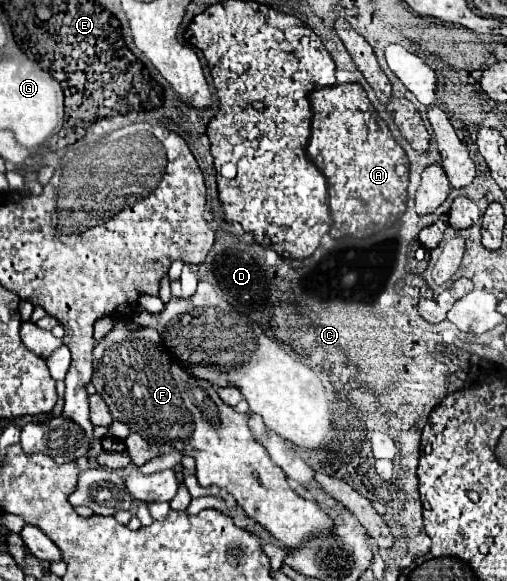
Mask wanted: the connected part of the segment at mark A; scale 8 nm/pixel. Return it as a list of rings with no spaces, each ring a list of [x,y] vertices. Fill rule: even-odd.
[[[335,84],[327,88],[317,88],[309,94],[309,102],[313,108],[313,122],[311,122],[313,128],[307,144],[307,156],[327,178],[329,202],[331,202],[329,236],[367,238],[383,228],[391,228],[391,224],[405,212],[405,204],[407,204],[409,164],[403,148],[395,142],[387,124],[379,118],[377,110],[367,100],[367,94],[359,84],[341,84],[341,86]]]

